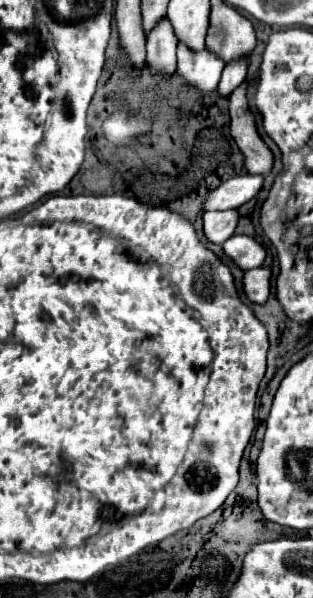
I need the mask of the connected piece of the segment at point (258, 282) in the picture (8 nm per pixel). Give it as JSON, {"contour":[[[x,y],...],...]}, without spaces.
{"contour":[[[254,268],[244,274],[244,290],[252,302],[264,304],[270,296],[270,276],[268,268]]]}

